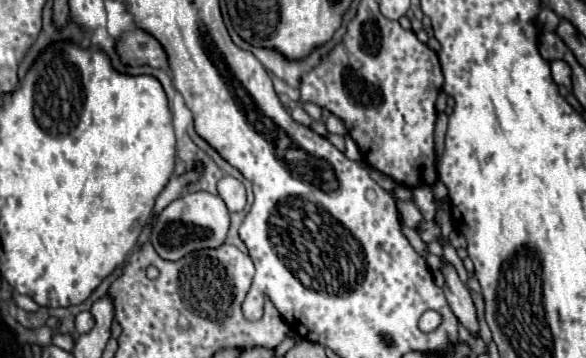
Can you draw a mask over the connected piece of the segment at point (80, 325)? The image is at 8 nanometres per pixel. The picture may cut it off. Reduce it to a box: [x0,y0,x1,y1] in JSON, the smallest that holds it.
[75,311,95,335]

